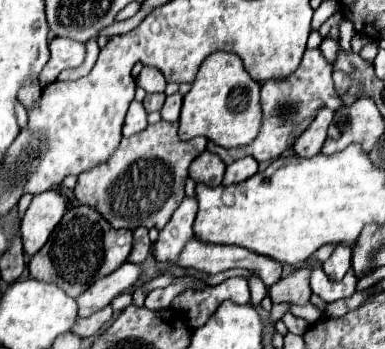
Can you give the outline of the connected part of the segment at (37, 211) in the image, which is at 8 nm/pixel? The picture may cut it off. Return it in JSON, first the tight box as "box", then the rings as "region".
{"box":[20,189,66,255],"region":[[[54,189],[44,191],[32,199],[20,225],[24,251],[28,255],[34,255],[42,249],[54,227],[60,223],[64,211],[66,211],[66,199]]]}

